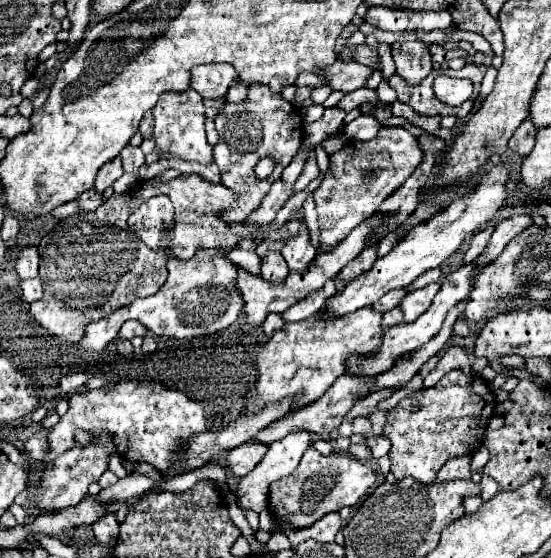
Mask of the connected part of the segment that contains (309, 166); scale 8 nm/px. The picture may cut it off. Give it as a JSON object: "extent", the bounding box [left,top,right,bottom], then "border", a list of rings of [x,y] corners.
{"extent":[294,152,320,194],"border":[[[310,152],[308,162],[306,162],[302,174],[298,176],[296,184],[294,184],[294,194],[296,194],[296,192],[302,192],[302,190],[304,190],[304,188],[314,180],[314,178],[318,178],[318,176],[320,176],[320,170],[318,170],[318,164],[316,164],[316,154]]]}

